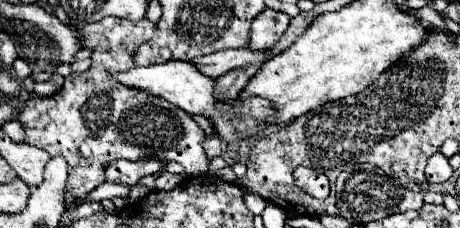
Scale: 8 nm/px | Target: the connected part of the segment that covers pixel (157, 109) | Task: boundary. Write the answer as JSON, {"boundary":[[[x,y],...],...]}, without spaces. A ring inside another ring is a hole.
{"boundary":[[[107,16],[99,22],[77,22],[81,46],[91,50],[91,68],[83,74],[69,74],[65,84],[53,96],[29,98],[17,120],[25,126],[25,142],[47,150],[51,156],[63,156],[69,162],[67,202],[85,196],[103,184],[103,168],[119,158],[139,160],[155,158],[161,162],[179,162],[189,176],[201,176],[209,170],[203,152],[205,132],[193,116],[165,98],[151,96],[143,90],[123,86],[111,76],[111,70],[135,68],[137,48],[151,40],[157,26],[143,18],[131,22]]]}

